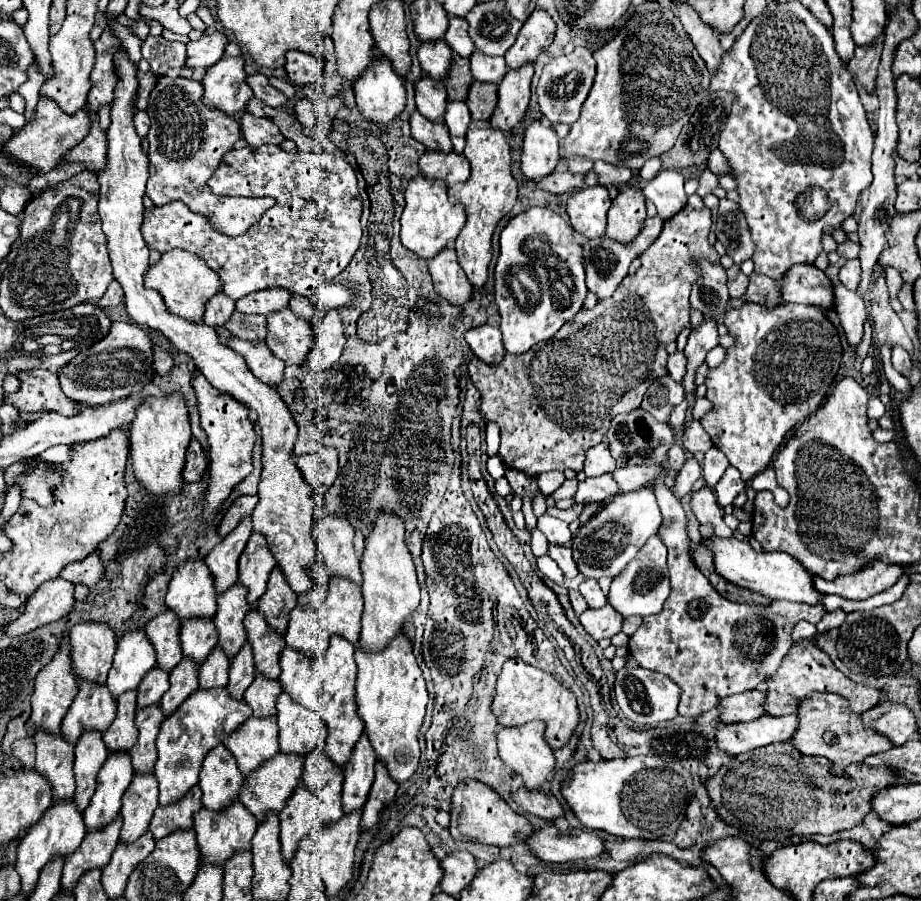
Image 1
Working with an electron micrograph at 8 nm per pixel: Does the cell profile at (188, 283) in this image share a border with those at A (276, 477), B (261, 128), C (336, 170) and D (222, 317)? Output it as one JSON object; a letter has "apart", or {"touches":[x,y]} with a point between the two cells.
{"A":{"touches":[165,303]},"B":"apart","C":{"touches":[199,257]},"D":{"touches":[206,303]}}

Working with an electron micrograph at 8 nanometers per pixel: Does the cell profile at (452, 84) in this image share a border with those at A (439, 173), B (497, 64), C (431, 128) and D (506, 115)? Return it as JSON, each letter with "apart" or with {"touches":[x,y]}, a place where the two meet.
{"A":"apart","B":{"touches":[470,70]},"C":"apart","D":"apart"}

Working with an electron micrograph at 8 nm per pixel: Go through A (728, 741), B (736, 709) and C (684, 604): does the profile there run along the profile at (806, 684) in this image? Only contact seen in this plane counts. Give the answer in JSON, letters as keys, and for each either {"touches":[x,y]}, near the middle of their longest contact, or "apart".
{"A":{"touches":[782,715]},"B":{"touches":[765,701]},"C":{"touches":[779,666]}}

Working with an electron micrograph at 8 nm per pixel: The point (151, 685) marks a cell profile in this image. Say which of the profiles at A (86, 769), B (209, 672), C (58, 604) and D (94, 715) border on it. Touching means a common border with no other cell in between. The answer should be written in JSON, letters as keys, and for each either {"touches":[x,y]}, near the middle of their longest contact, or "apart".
{"A":"apart","B":"apart","C":"apart","D":"apart"}

